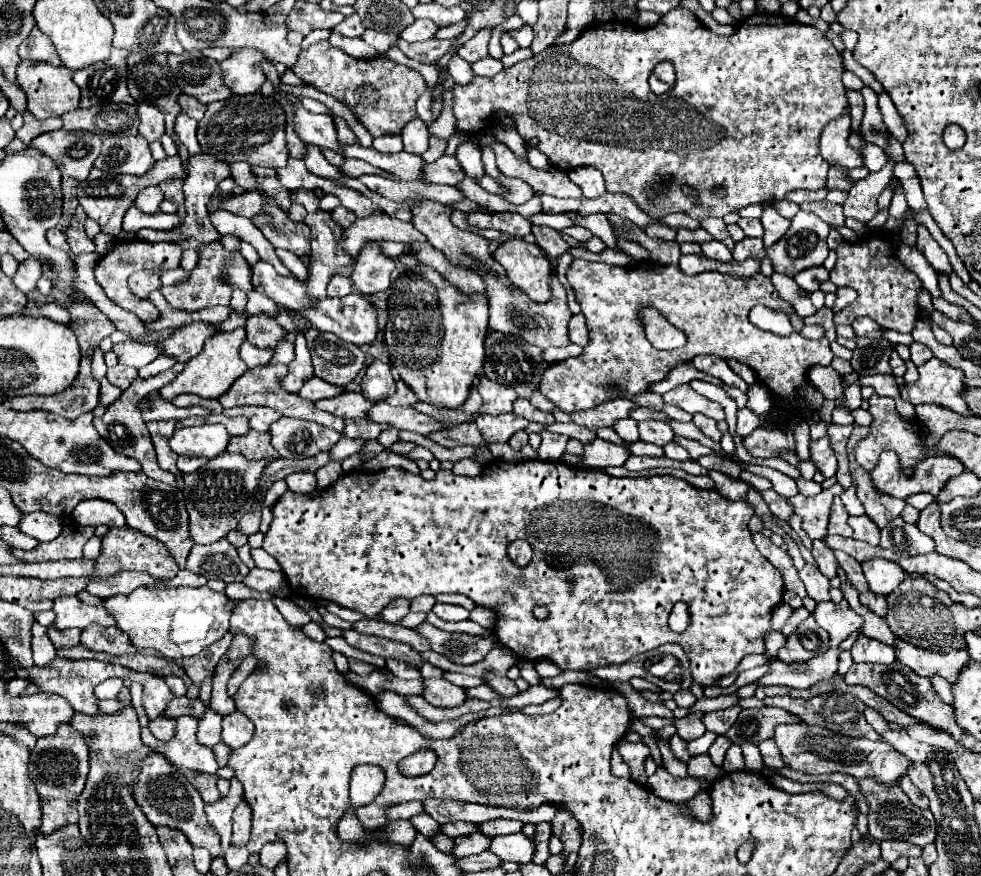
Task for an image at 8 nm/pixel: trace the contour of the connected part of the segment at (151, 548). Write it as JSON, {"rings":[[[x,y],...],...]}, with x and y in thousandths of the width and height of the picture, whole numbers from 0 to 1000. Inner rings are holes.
{"rings":[[[113,603],[105,614],[105,630],[99,637],[99,660],[109,660],[121,651],[146,651],[152,653],[160,662],[174,662],[180,658],[180,642],[174,637],[174,630],[162,616],[148,612],[144,607],[136,607],[136,603]]]}

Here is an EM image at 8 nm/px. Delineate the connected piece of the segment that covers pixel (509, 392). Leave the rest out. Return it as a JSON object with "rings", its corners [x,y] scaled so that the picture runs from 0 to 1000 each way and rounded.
{"rings":[[[490,432],[488,450],[492,454],[488,473],[503,473],[503,475],[523,470],[523,457],[529,454],[529,450],[523,443],[515,443],[513,438],[501,436],[496,432]]]}

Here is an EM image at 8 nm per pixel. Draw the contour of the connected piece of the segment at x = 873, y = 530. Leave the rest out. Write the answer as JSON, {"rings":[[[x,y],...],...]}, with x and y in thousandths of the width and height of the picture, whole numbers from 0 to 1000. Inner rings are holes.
{"rings":[[[880,587],[880,589],[867,589],[865,598],[870,603],[870,614],[872,616],[880,616],[880,619],[890,621],[890,623],[896,621],[896,603],[894,603],[894,598],[890,598],[886,594],[884,587]]]}

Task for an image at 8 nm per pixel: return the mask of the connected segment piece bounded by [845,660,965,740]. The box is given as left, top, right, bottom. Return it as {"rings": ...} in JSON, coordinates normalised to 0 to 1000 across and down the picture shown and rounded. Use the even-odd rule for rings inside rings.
{"rings":[[[914,753],[910,758],[870,758],[867,765],[861,769],[861,779],[863,781],[876,781],[876,783],[884,783],[888,785],[894,795],[900,795],[902,799],[906,799],[908,804],[912,804],[916,811],[925,813],[927,817],[933,817],[937,822],[941,822],[943,826],[963,833],[965,838],[969,838],[973,845],[980,845],[984,840],[984,836],[976,829],[973,820],[971,820],[971,808],[967,804],[963,804],[951,788],[949,788],[949,779],[945,774],[935,772],[929,763],[923,763],[920,758],[916,758]]]}

